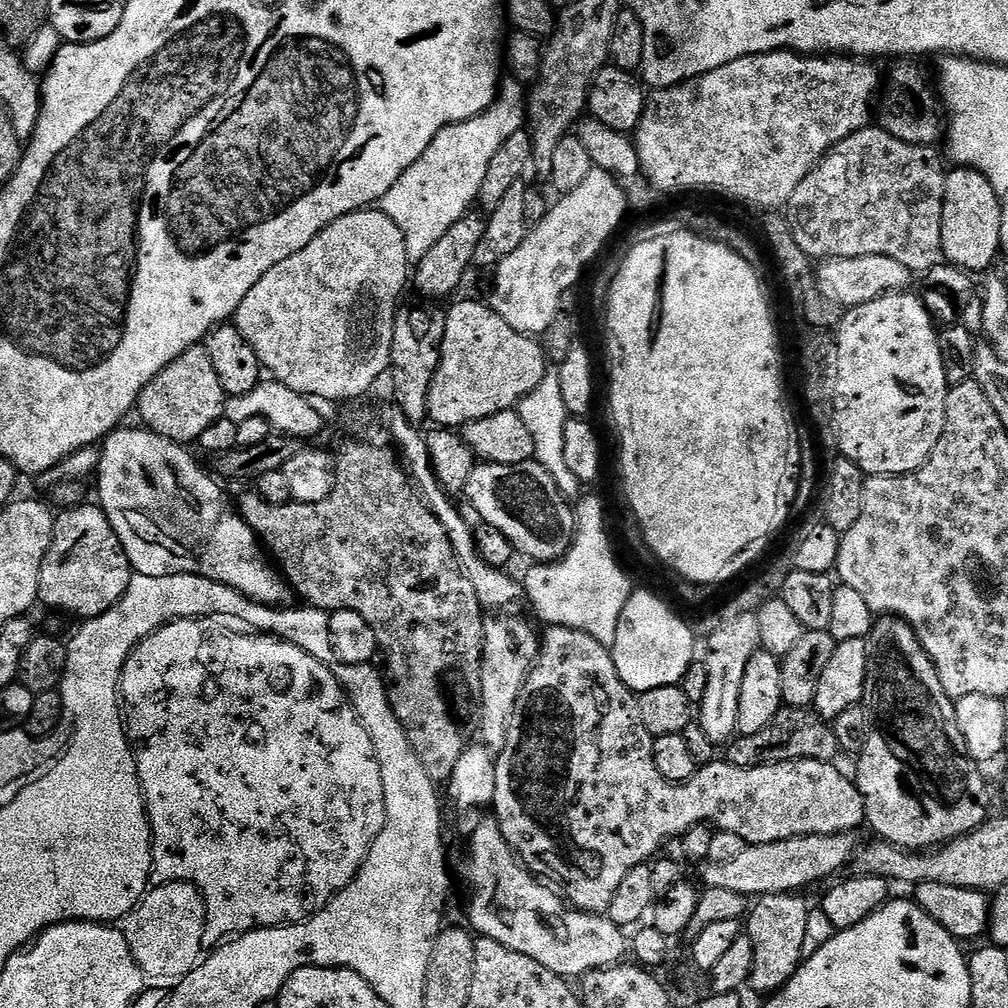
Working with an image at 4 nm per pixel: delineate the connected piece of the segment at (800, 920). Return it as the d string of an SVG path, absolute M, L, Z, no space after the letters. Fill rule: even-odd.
M794 892L761 896L751 905L746 917L746 934L754 942L754 970L750 988L763 994L775 994L794 978L806 959L806 926L810 904Z

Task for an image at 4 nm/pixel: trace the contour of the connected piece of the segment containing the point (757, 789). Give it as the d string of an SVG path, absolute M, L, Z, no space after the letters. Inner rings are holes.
M553 624L545 627L543 631L540 657L536 659L536 664L528 675L528 681L524 683L520 700L516 703L516 713L512 719L512 725L508 728L508 737L504 740L502 751L496 756L496 789L492 804L494 809L496 808L494 816L500 821L504 837L516 849L524 867L529 868L531 872L535 872L541 878L557 876L564 883L563 891L566 893L567 899L580 911L607 913L609 906L614 902L614 894L618 894L618 886L622 886L622 878L626 878L626 874L630 874L630 870L634 870L634 866L649 863L657 855L655 852L667 840L672 840L675 836L683 838L692 828L699 824L715 822L714 820L719 816L719 831L738 834L738 838L742 838L745 845L782 842L795 836L825 836L839 832L855 833L856 827L860 823L862 825L865 823L864 799L855 779L851 775L843 776L835 768L837 765L827 760L787 760L753 768L734 766L727 762L713 762L697 767L696 774L691 776L686 784L670 783L666 778L662 778L662 774L658 772L658 766L654 764L654 750L652 749L654 737L644 721L644 715L640 709L640 696L628 688L626 682L618 674L611 647L602 643L597 636L591 636L590 633L584 632L580 628L567 628L561 624Z

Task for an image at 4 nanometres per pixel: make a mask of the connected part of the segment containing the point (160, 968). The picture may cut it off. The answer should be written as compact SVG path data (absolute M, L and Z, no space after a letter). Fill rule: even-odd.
M172 880L169 884L159 883L147 893L146 903L142 902L136 911L124 917L122 931L140 969L143 972L152 972L148 979L157 982L163 982L163 980L179 982L184 979L180 972L189 976L199 966L205 955L204 931L207 925L208 910L200 889L195 884L187 884L185 880Z

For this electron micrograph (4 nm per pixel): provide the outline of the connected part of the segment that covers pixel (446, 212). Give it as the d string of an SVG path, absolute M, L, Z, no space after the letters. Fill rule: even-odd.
M511 78L505 79L498 89L493 104L482 114L457 124L446 126L426 146L426 154L410 166L386 190L384 197L378 201L379 211L385 212L402 230L406 242L406 254L409 261L418 262L426 258L426 254L446 235L446 230L458 222L477 203L482 190L482 178L490 161L510 138L510 134L518 134L526 124L528 115L528 97L525 85Z

